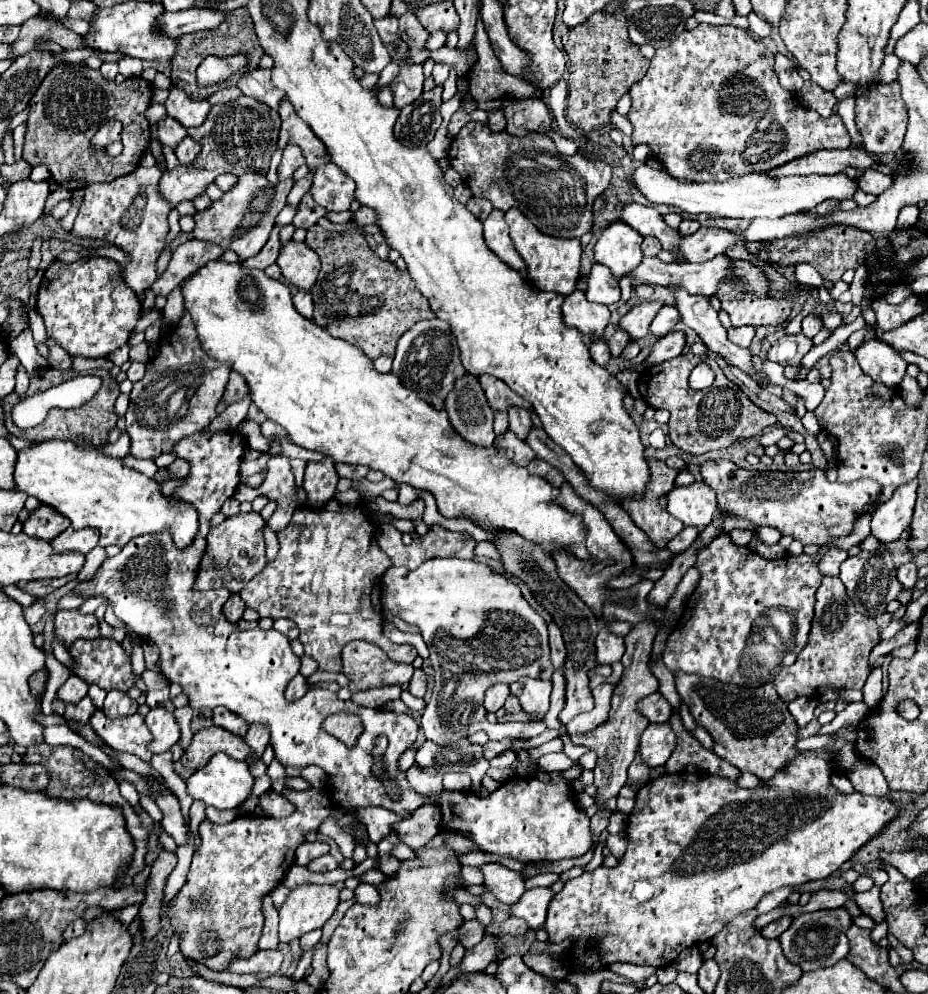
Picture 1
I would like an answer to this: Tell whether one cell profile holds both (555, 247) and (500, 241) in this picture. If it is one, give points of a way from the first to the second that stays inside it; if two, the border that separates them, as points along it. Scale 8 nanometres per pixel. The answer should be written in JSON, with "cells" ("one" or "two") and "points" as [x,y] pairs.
{"cells":"two","points":[[505,213],[505,220],[510,227],[510,238],[516,247],[517,253],[520,254],[526,265],[526,279]]}

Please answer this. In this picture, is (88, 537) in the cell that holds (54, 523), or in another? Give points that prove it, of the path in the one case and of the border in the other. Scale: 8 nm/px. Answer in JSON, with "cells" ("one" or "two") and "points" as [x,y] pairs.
{"cells":"two","points":[[50,542],[54,540],[54,538],[57,538],[60,534],[62,534],[64,530],[67,530],[71,525]]}

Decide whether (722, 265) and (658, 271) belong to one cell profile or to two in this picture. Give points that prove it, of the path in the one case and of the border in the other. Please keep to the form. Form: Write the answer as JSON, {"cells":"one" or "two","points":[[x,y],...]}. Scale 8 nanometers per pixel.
{"cells":"one","points":[[702,268]]}

